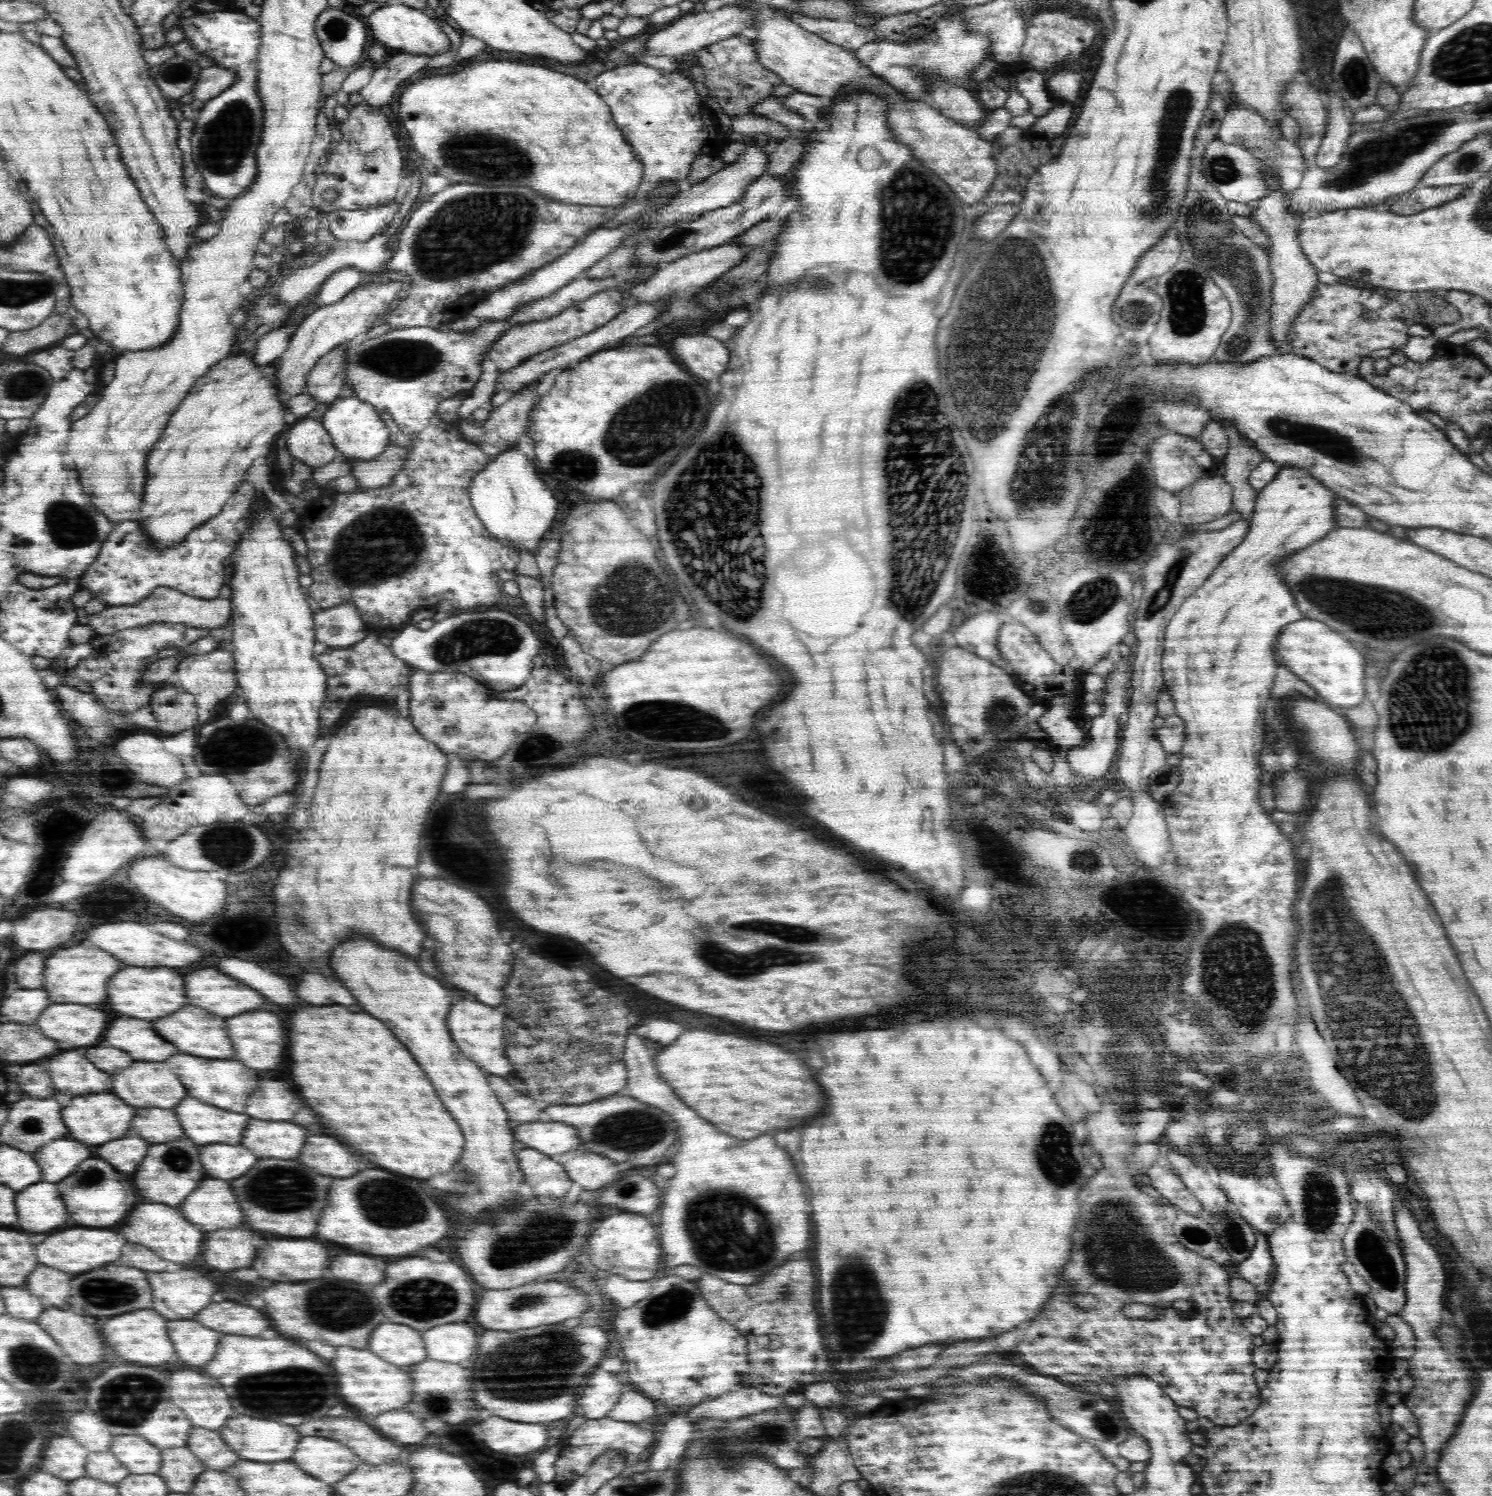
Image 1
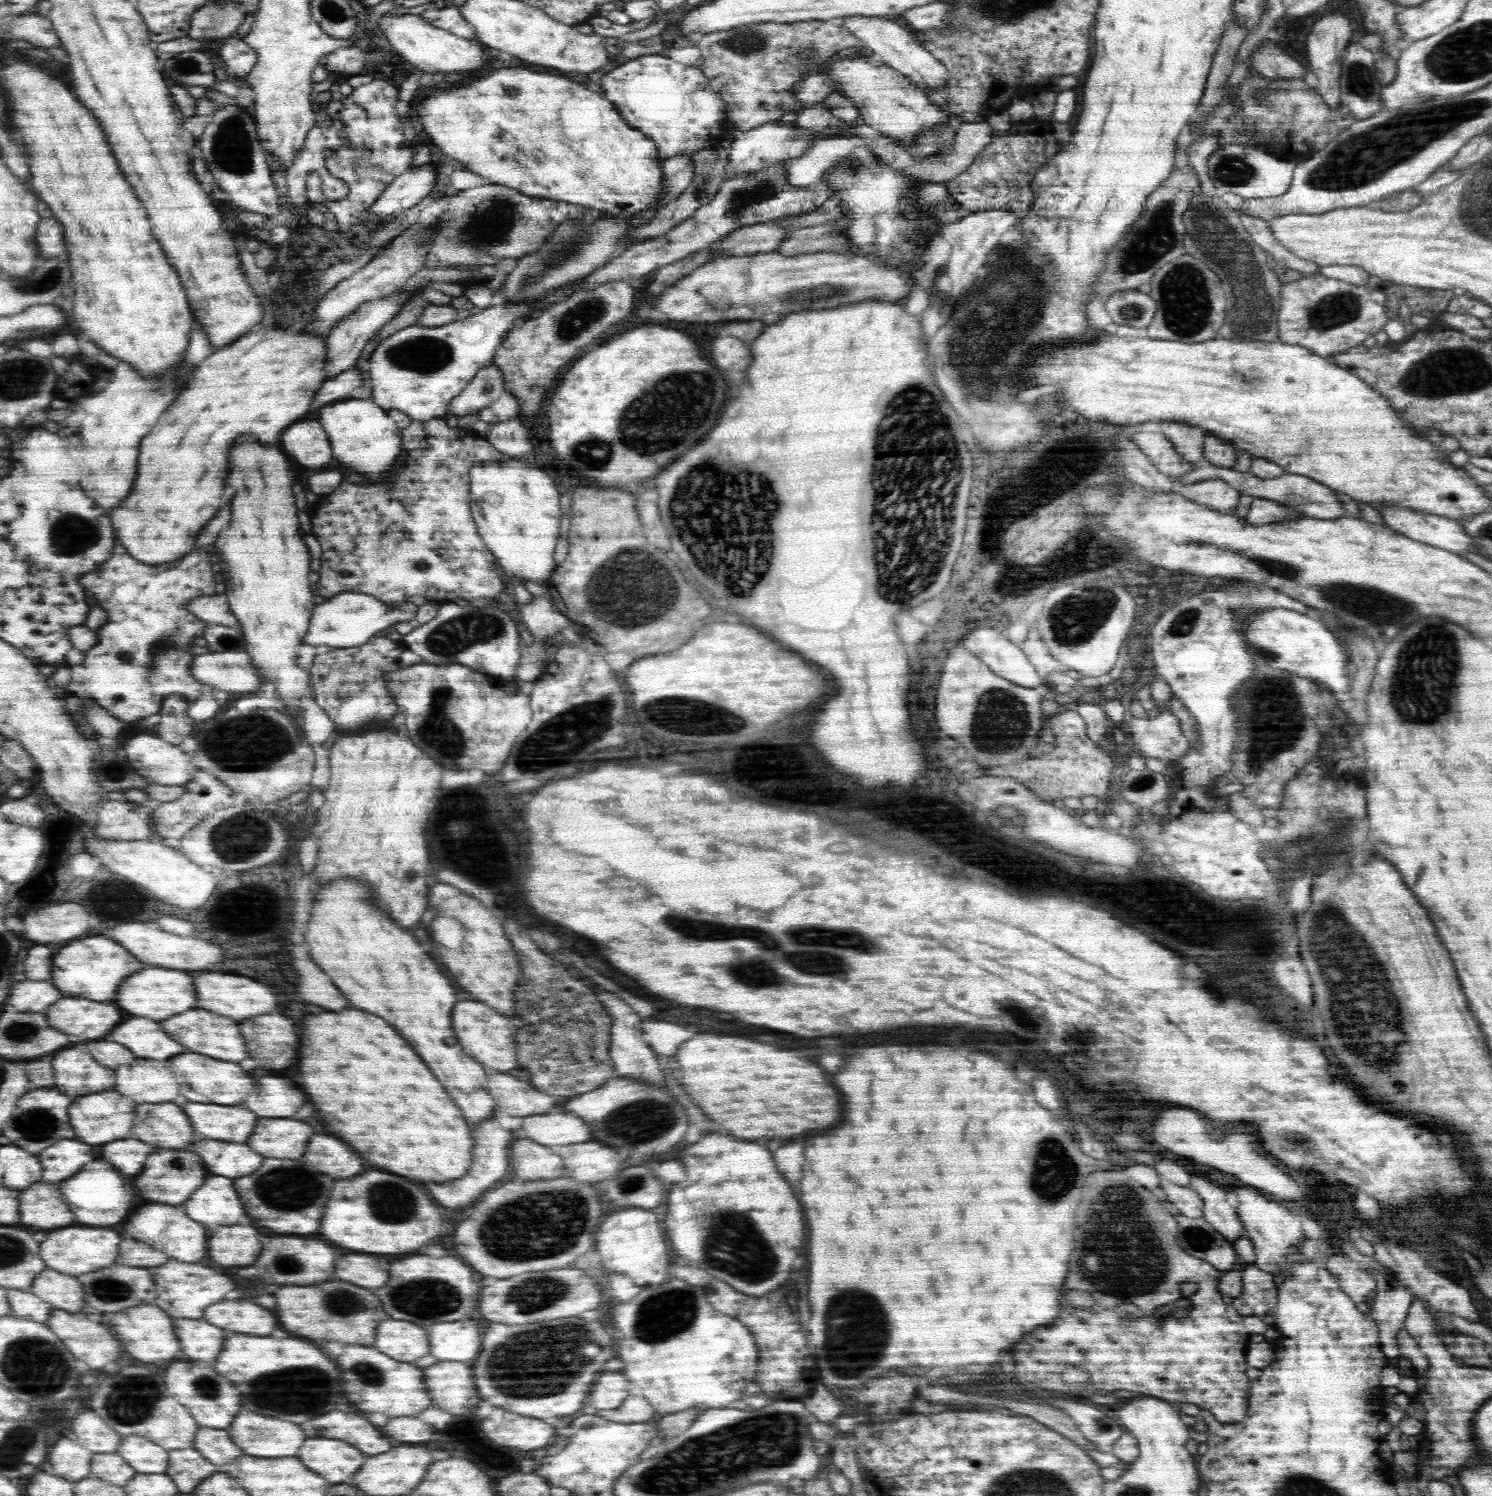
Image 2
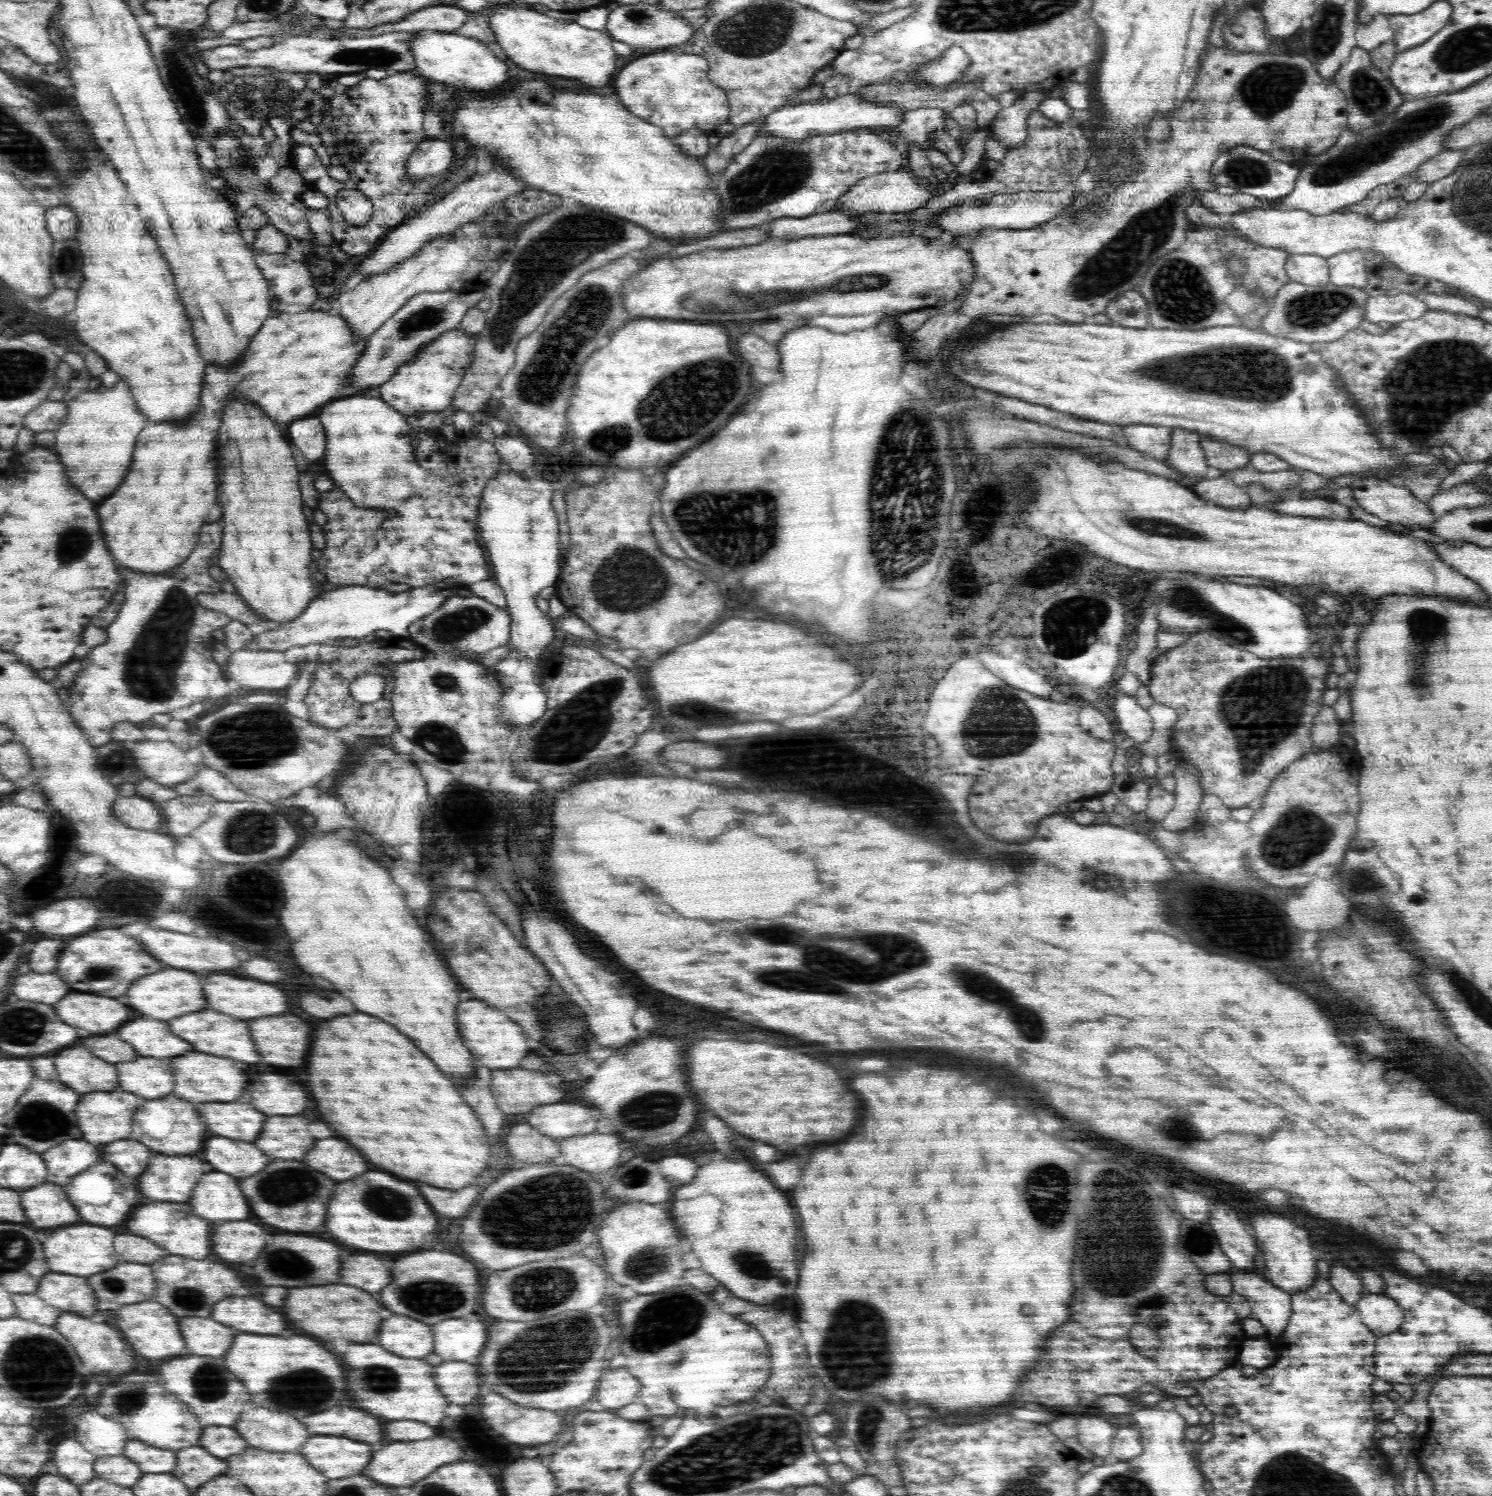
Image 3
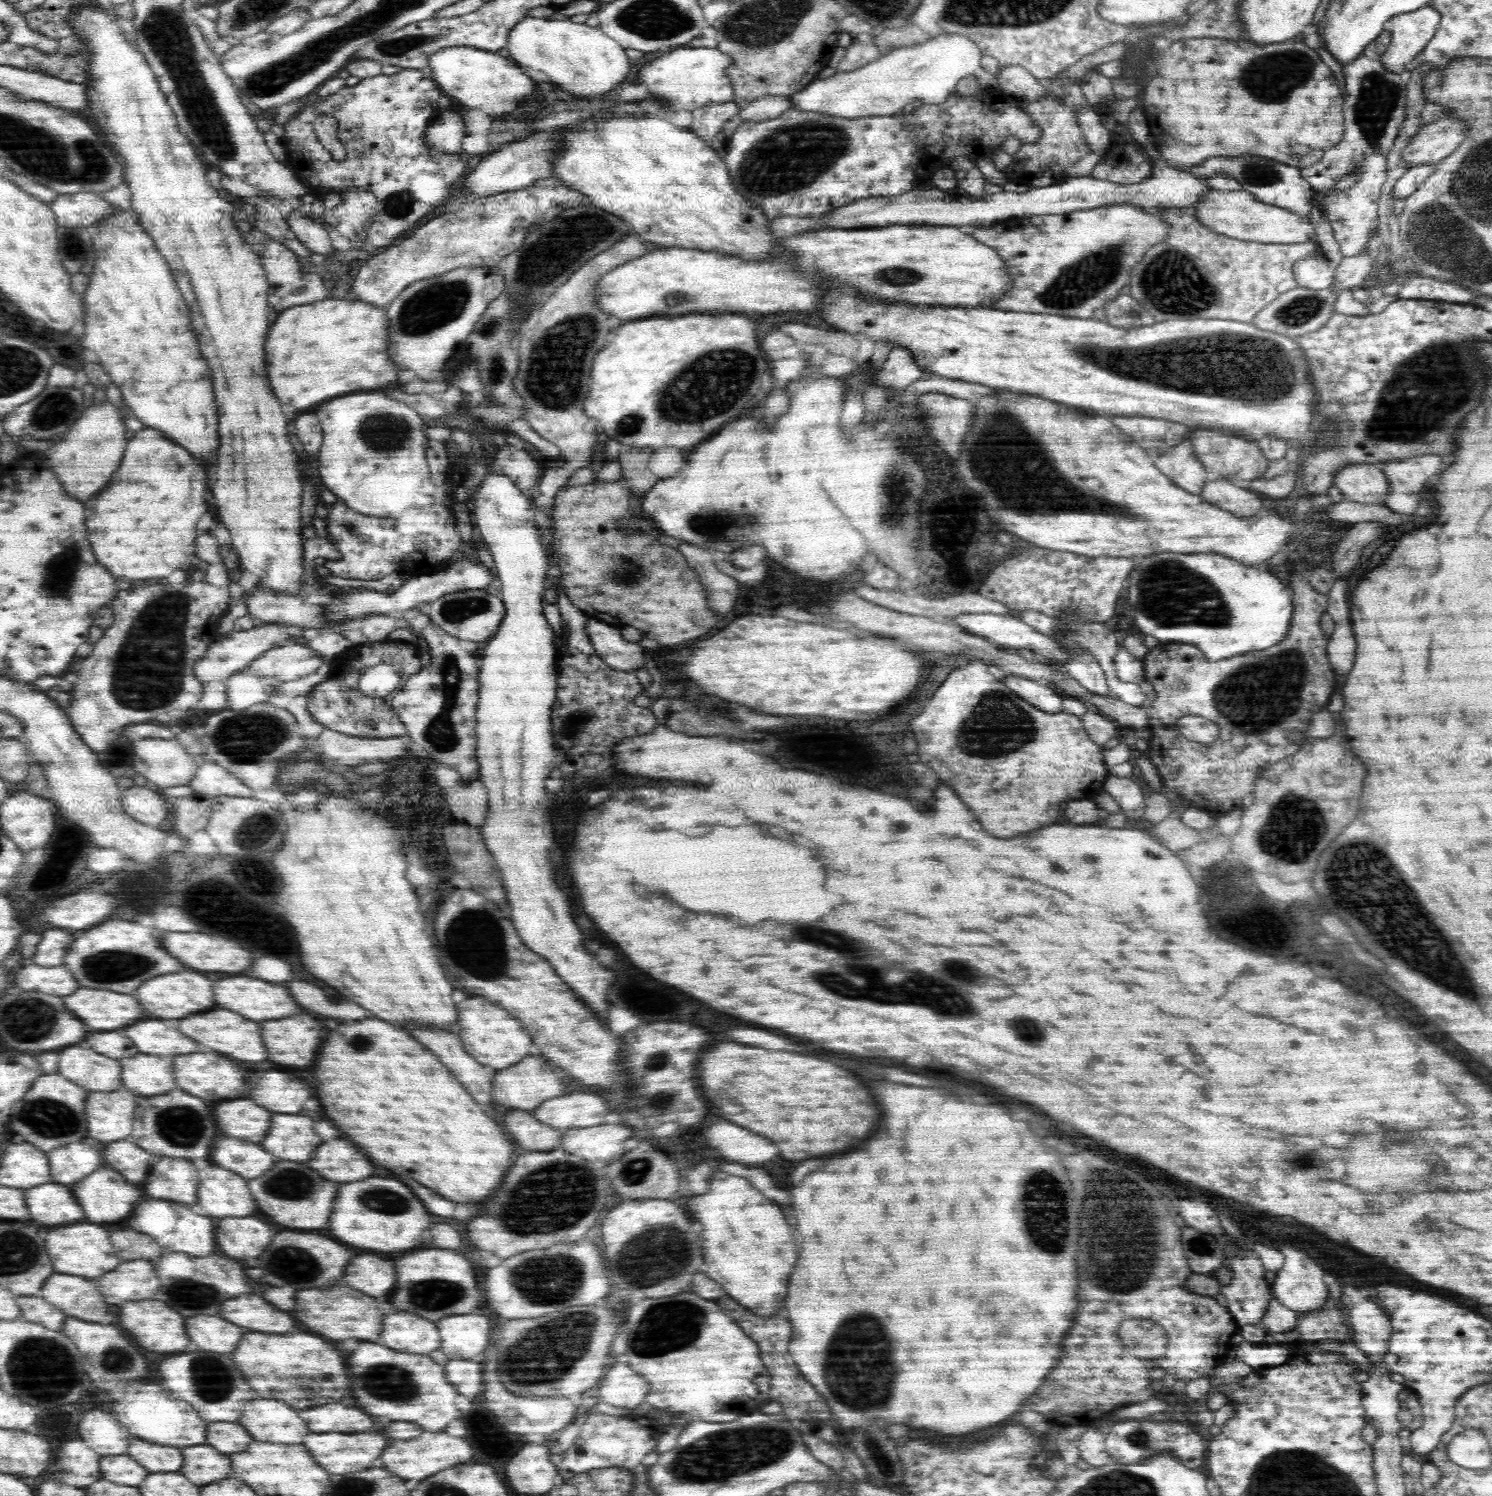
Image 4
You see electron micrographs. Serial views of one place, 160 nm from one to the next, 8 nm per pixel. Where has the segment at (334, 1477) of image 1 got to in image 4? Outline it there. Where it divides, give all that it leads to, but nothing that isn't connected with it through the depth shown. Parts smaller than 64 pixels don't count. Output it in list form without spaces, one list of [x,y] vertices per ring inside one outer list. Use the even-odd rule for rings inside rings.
[[[324,1432],[324,1434],[308,1434],[304,1446],[316,1458],[320,1466],[324,1466],[330,1474],[348,1474],[368,1468],[388,1446],[388,1438],[378,1432],[362,1432],[362,1434],[340,1434],[340,1432]]]

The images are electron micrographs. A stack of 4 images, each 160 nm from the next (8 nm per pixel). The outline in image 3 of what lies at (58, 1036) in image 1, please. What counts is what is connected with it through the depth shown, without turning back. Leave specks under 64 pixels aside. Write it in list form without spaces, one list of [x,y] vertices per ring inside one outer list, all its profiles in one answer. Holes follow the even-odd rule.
[[[74,992],[56,1004],[56,1014],[62,1022],[84,1028],[92,1034],[114,1032],[132,1018],[132,1010],[116,998],[102,998],[96,994]]]

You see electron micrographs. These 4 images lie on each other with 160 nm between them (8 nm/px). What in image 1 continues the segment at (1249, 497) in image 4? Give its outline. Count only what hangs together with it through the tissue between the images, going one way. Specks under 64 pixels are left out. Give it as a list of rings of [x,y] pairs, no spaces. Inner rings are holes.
[[[1224,476],[1196,480],[1177,493],[1180,499],[1178,523],[1202,524],[1228,514],[1232,508],[1233,488]]]

